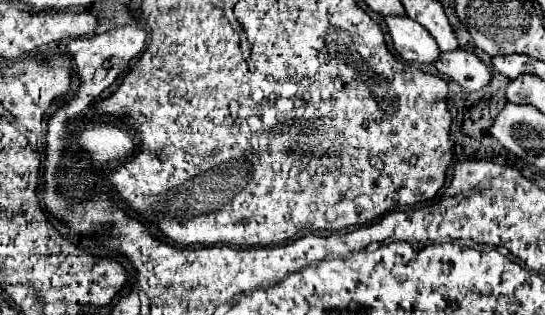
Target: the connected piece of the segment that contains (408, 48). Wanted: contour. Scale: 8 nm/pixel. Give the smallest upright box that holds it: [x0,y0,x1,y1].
[385,16,441,64]

